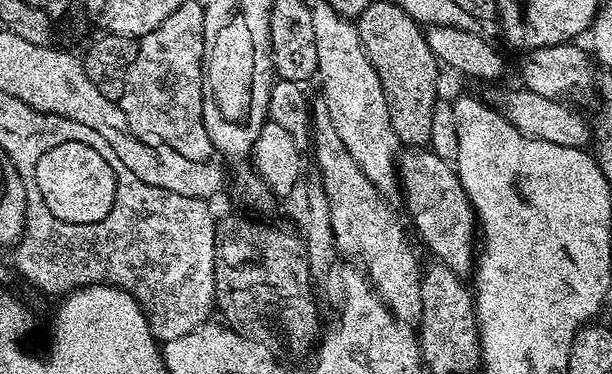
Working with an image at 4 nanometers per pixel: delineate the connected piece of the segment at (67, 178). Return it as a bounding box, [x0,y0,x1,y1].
[35,141,115,223]

